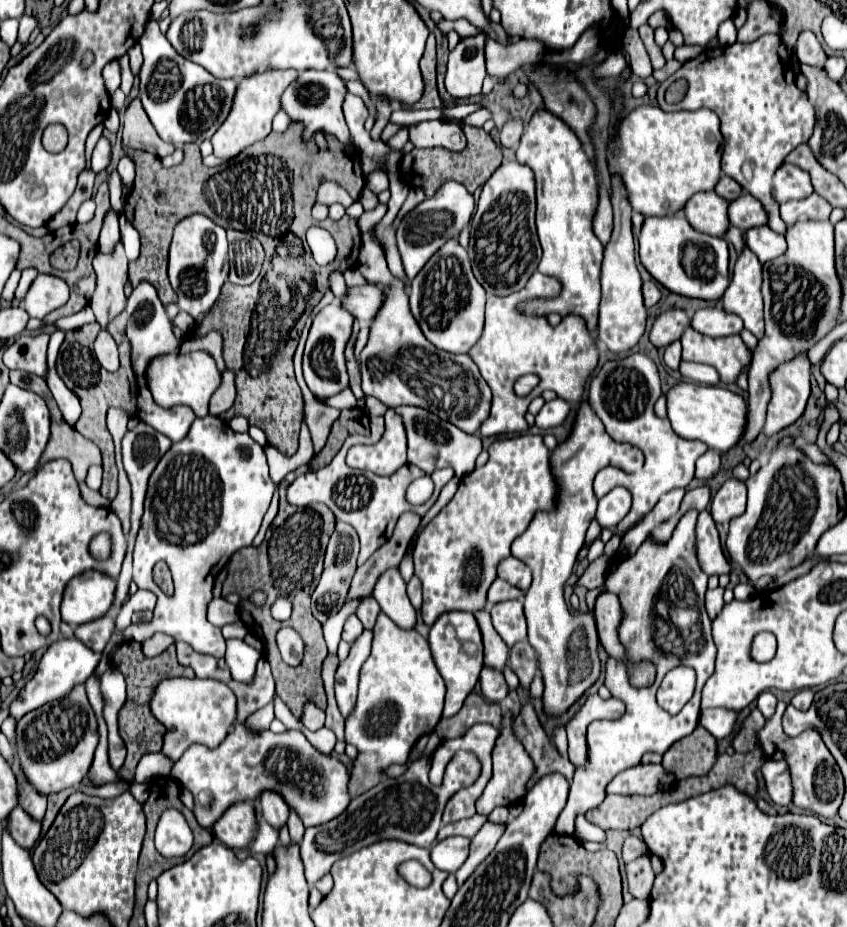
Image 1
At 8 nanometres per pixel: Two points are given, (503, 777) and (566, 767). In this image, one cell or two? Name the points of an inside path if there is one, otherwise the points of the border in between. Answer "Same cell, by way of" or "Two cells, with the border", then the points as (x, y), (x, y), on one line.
Two cells, with the border (515, 718), (513, 729), (515, 729), (524, 748), (528, 751), (533, 763), (536, 765), (534, 777), (527, 785), (528, 790)

